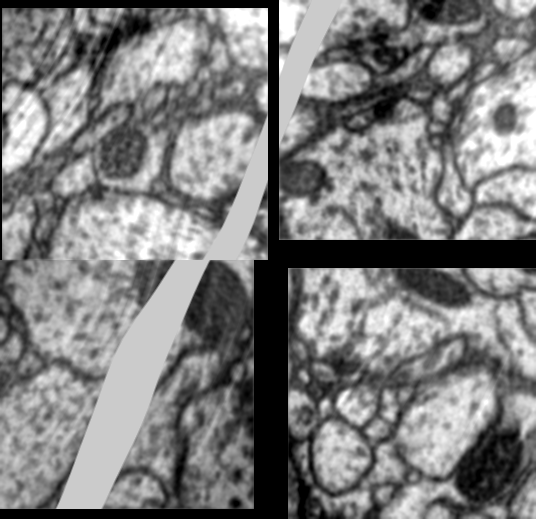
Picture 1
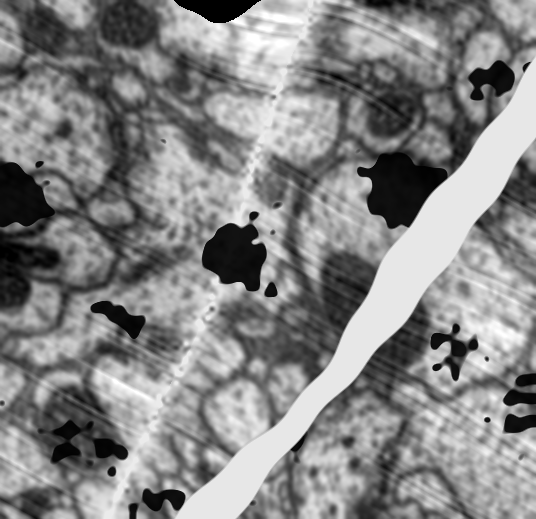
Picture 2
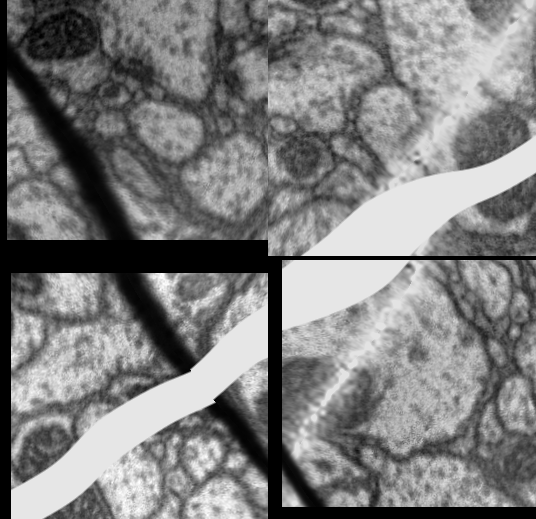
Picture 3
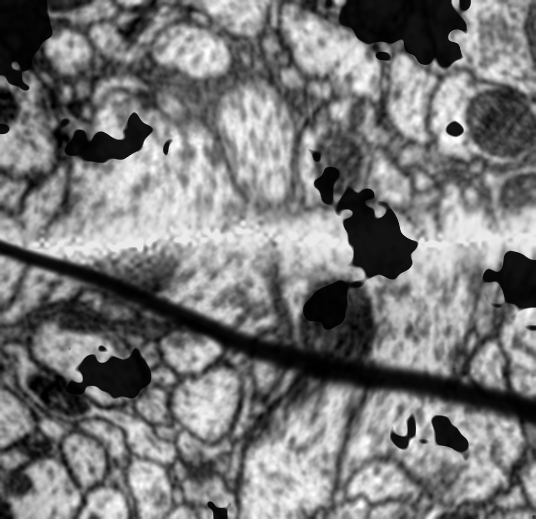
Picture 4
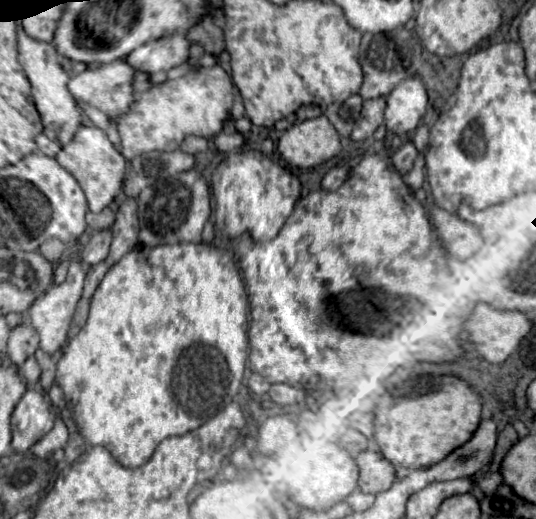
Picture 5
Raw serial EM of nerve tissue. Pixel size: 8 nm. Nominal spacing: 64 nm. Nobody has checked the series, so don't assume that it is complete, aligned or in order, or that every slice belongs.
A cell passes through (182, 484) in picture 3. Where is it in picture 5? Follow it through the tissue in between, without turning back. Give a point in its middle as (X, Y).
(354, 441)

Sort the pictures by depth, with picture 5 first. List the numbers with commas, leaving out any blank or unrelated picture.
5, 4, 1, 2, 3

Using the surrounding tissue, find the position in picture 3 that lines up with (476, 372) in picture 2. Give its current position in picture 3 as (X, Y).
(428, 437)

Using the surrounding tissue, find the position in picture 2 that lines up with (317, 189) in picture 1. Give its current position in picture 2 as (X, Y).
(261, 200)

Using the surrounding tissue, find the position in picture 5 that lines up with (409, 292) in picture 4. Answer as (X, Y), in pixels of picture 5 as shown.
(130, 355)

